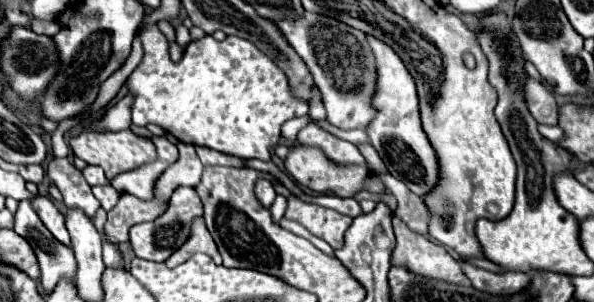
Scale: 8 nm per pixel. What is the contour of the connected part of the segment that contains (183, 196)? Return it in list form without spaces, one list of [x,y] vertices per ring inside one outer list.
[[[187,186],[177,188],[163,216],[159,216],[153,222],[137,224],[131,228],[131,246],[135,250],[135,256],[143,260],[151,260],[151,262],[165,262],[179,246],[183,246],[183,242],[187,240],[187,234],[191,232],[191,222],[195,220],[195,216],[201,216],[201,214],[203,214],[203,204],[195,188],[187,188]]]

